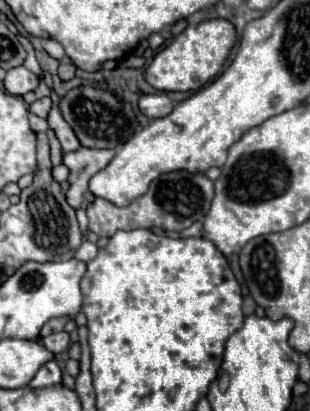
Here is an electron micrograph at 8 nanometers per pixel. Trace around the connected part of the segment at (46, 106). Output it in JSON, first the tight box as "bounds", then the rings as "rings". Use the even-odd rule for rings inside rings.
{"bounds":[29,98,51,118],"rings":[[[41,98],[41,100],[35,100],[31,106],[29,106],[29,112],[41,116],[41,118],[47,118],[51,110],[51,98]]]}

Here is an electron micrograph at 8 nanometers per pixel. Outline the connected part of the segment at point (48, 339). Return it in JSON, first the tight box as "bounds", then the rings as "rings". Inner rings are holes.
{"bounds":[43,332,69,354],"rings":[[[67,332],[49,334],[49,336],[45,336],[45,338],[43,338],[43,344],[45,344],[51,352],[55,352],[55,354],[65,352],[65,350],[69,348],[69,334],[67,334]]]}

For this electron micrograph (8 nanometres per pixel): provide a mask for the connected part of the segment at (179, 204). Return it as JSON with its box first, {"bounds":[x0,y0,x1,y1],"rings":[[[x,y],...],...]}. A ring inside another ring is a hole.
{"bounds":[87,170,213,238],"rings":[[[175,170],[161,174],[157,180],[151,182],[149,190],[133,200],[129,206],[115,206],[105,198],[95,198],[87,208],[89,230],[97,236],[111,238],[117,230],[135,230],[135,228],[163,228],[167,232],[181,232],[189,228],[193,222],[203,220],[213,200],[213,182],[203,172],[187,172]]]}

